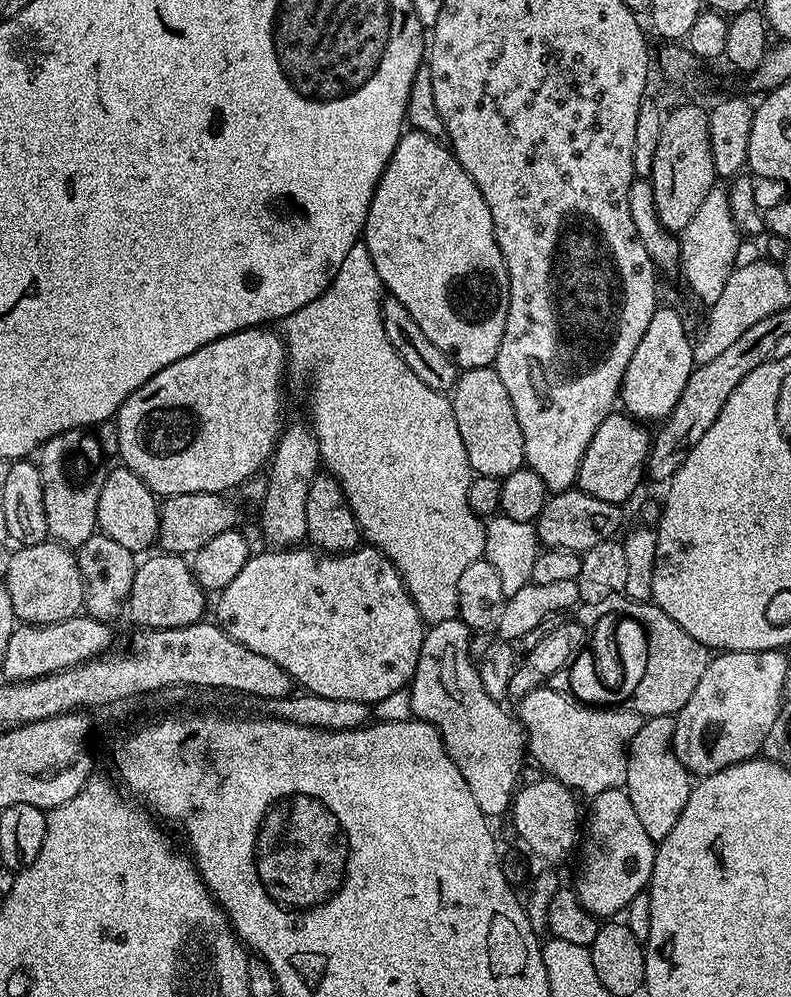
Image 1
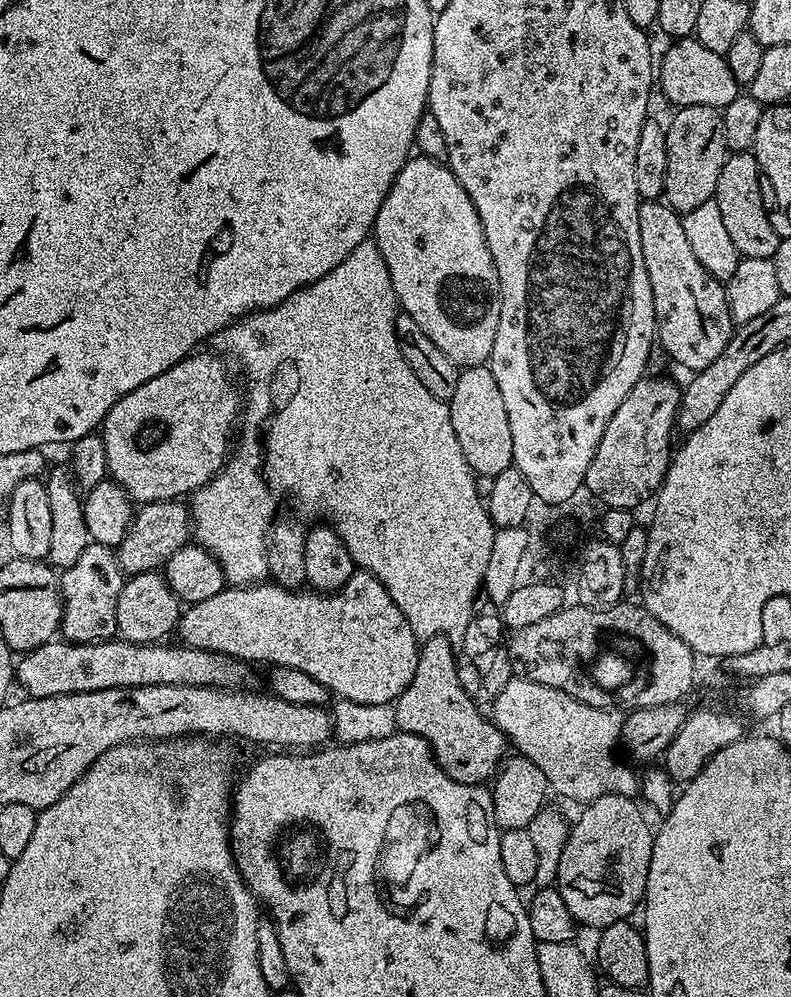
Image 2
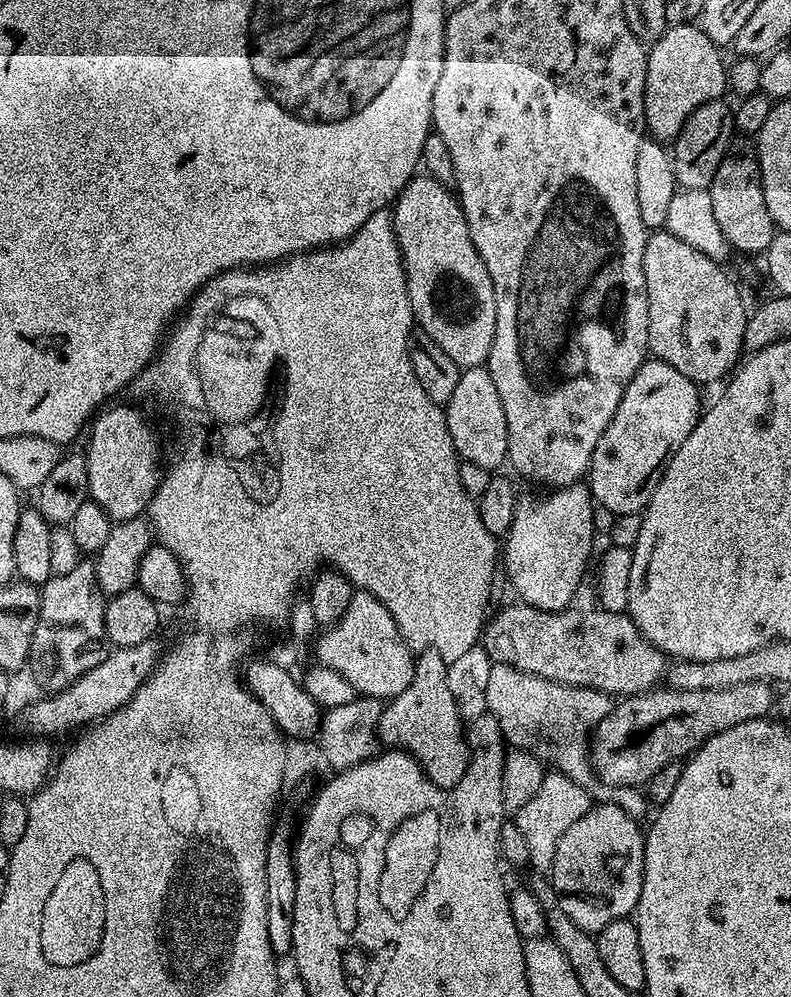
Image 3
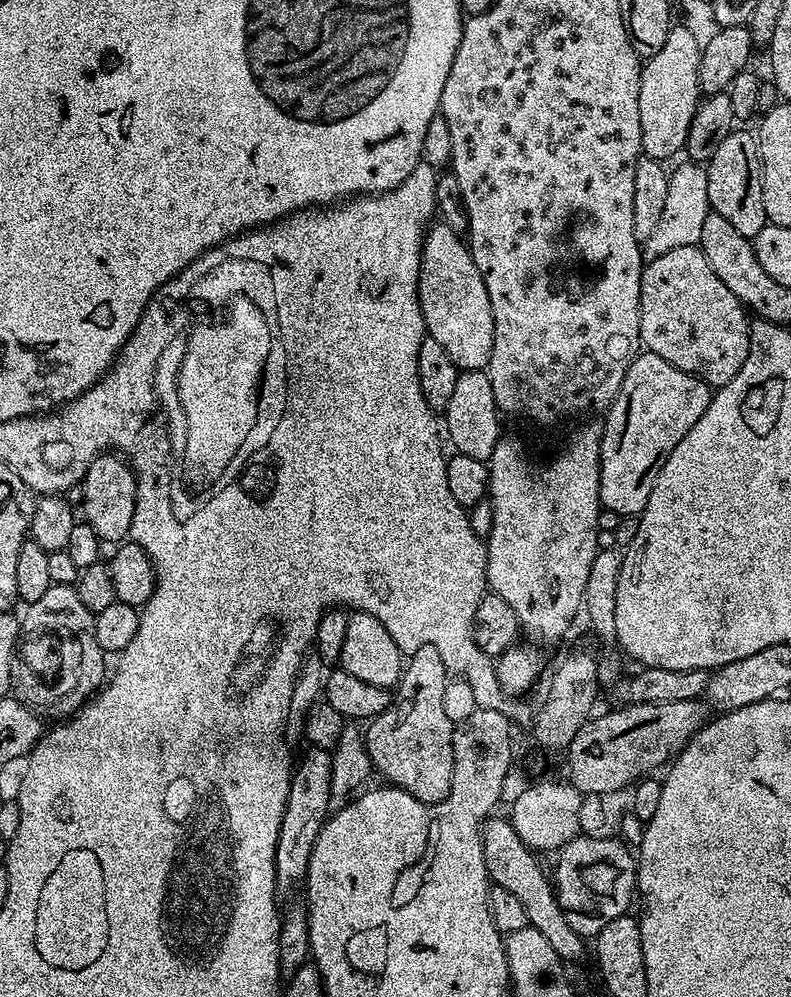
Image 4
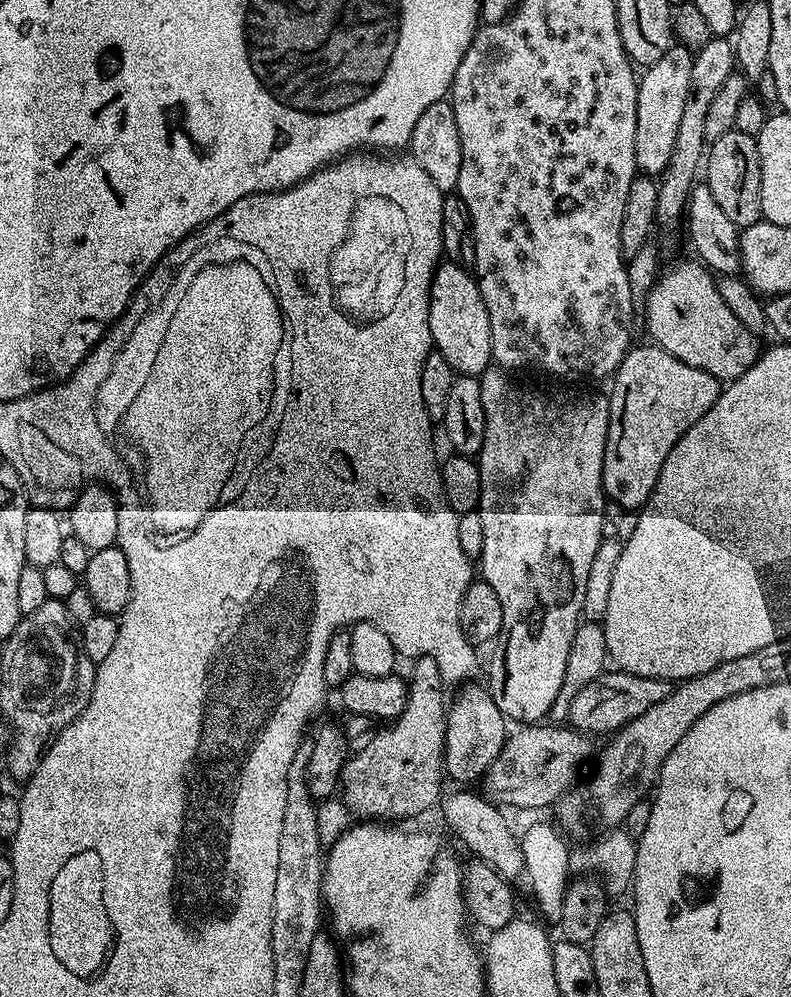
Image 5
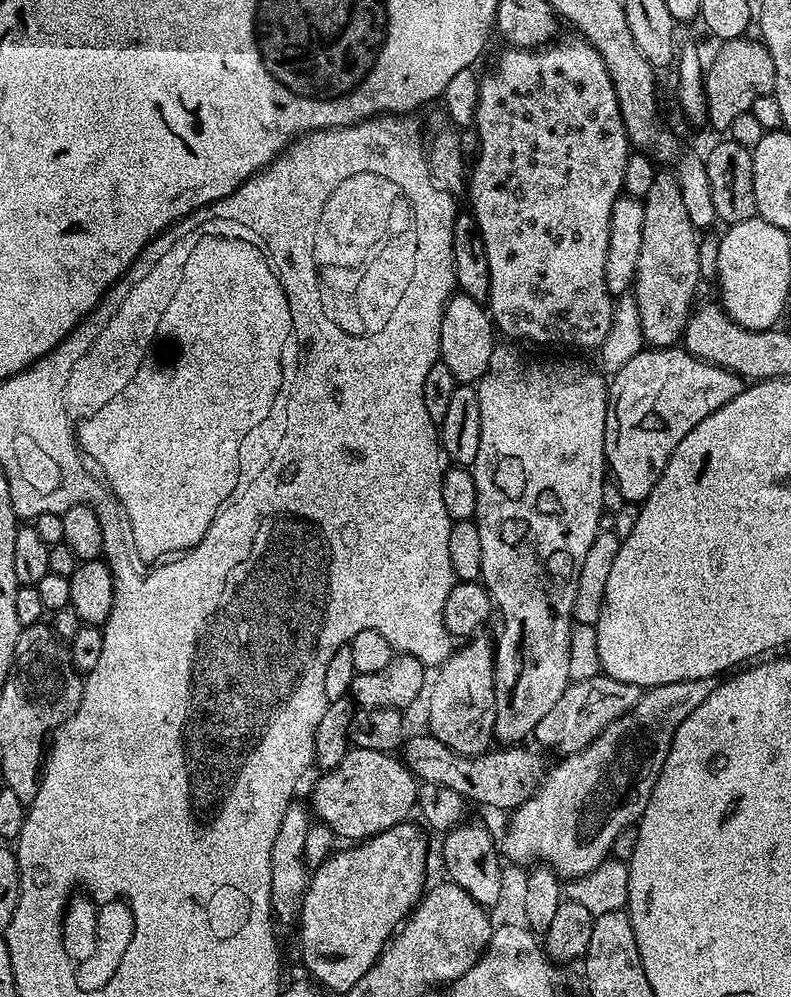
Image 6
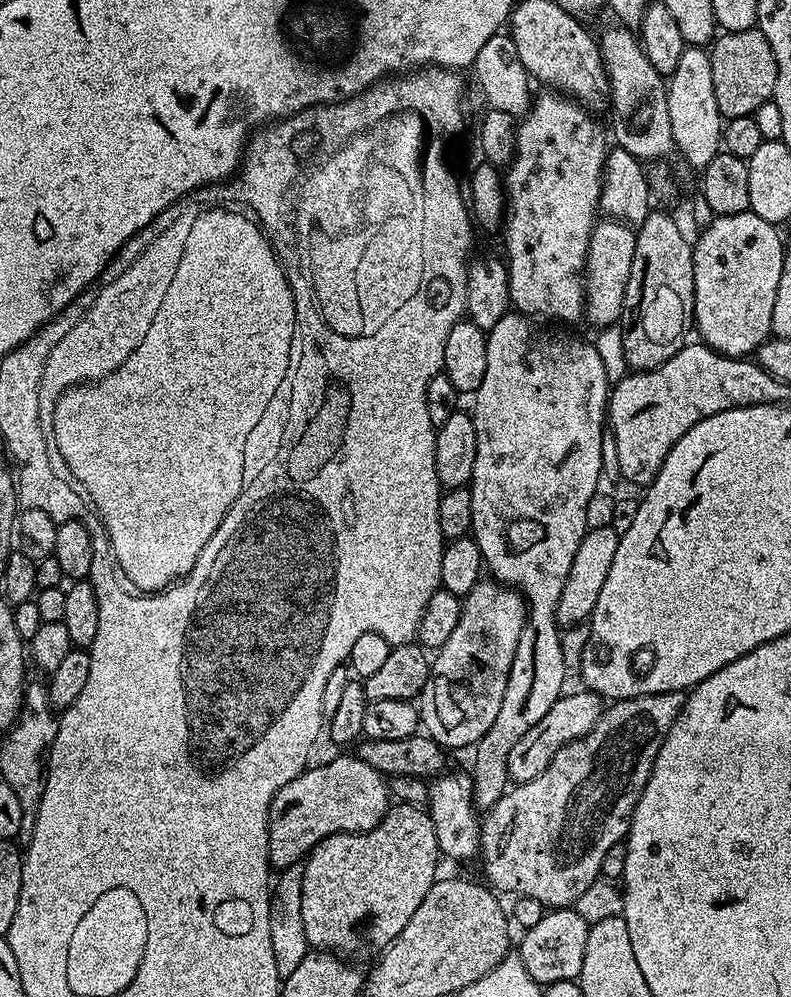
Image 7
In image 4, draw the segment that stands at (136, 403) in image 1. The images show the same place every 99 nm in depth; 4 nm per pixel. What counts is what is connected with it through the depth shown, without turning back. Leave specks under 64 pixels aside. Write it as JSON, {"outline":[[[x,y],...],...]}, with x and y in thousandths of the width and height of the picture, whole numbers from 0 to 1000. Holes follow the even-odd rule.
{"outline":[[[129,455],[119,459],[99,493],[106,496],[105,525],[114,527],[128,544],[147,548],[163,541],[172,507],[172,475],[150,456]]]}

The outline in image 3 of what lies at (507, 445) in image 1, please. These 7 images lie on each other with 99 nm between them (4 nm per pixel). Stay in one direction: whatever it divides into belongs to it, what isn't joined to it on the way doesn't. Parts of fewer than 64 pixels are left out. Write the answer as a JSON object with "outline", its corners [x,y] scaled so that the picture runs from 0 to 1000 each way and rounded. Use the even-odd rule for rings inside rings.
{"outline":[[[616,368],[585,370],[579,379],[579,387],[574,391],[574,399],[561,409],[564,427],[569,431],[569,443],[574,443],[578,457],[588,465],[609,467],[618,471],[632,471],[638,468],[642,460],[642,424],[640,411],[635,411],[635,399],[630,399],[630,387],[625,387],[625,379],[618,375]]]}

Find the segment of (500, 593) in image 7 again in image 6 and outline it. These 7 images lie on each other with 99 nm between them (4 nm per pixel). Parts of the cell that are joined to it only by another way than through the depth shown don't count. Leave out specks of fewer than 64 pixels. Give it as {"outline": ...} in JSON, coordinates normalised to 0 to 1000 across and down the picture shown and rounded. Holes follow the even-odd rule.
{"outline":[[[612,636],[590,643],[588,650],[578,649],[555,667],[551,683],[545,683],[541,698],[541,726],[545,737],[573,754],[611,756],[623,749],[627,733],[627,693],[625,692],[625,646]]]}

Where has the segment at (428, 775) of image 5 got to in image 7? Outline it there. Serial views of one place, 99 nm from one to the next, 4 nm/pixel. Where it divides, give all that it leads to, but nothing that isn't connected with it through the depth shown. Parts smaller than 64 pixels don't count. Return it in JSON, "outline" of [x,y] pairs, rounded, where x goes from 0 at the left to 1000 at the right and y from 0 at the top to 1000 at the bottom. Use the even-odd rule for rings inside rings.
{"outline":[[[454,757],[425,758],[416,766],[391,768],[377,776],[357,792],[346,796],[339,813],[339,866],[345,872],[364,871],[369,866],[383,864],[402,845],[424,840],[426,837],[466,835],[483,824],[493,809],[492,783],[485,775],[463,768]]]}

